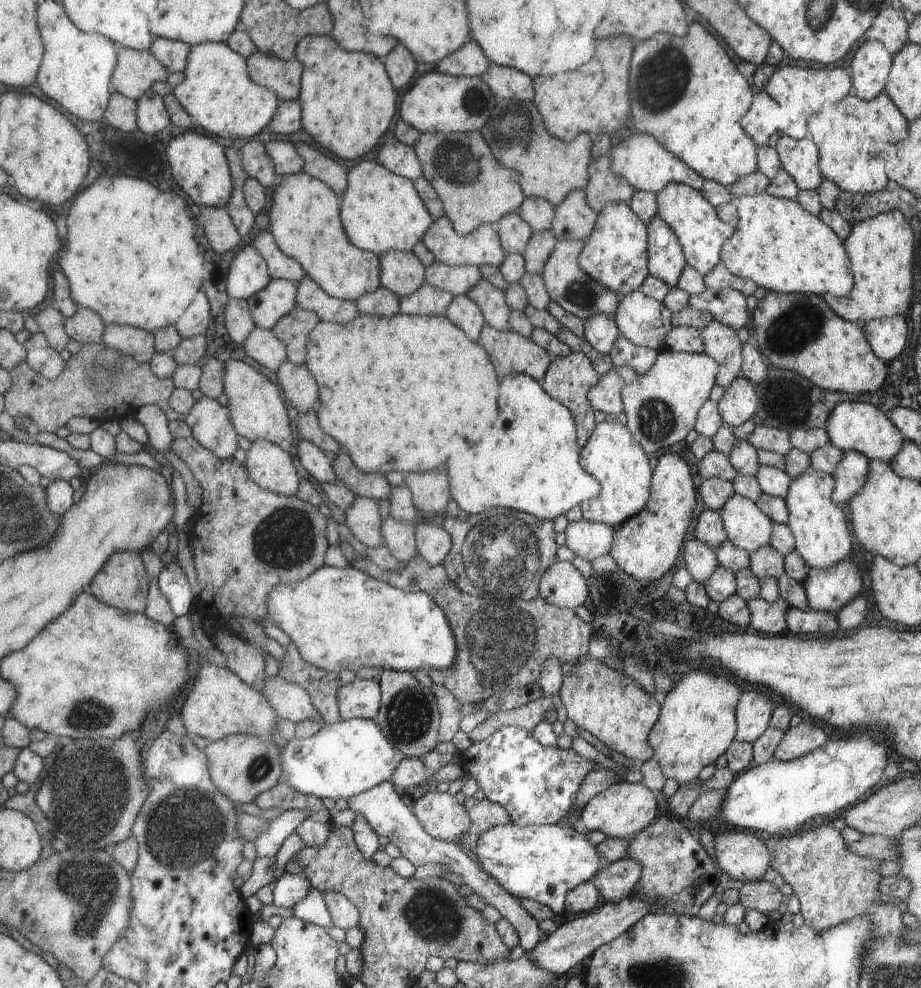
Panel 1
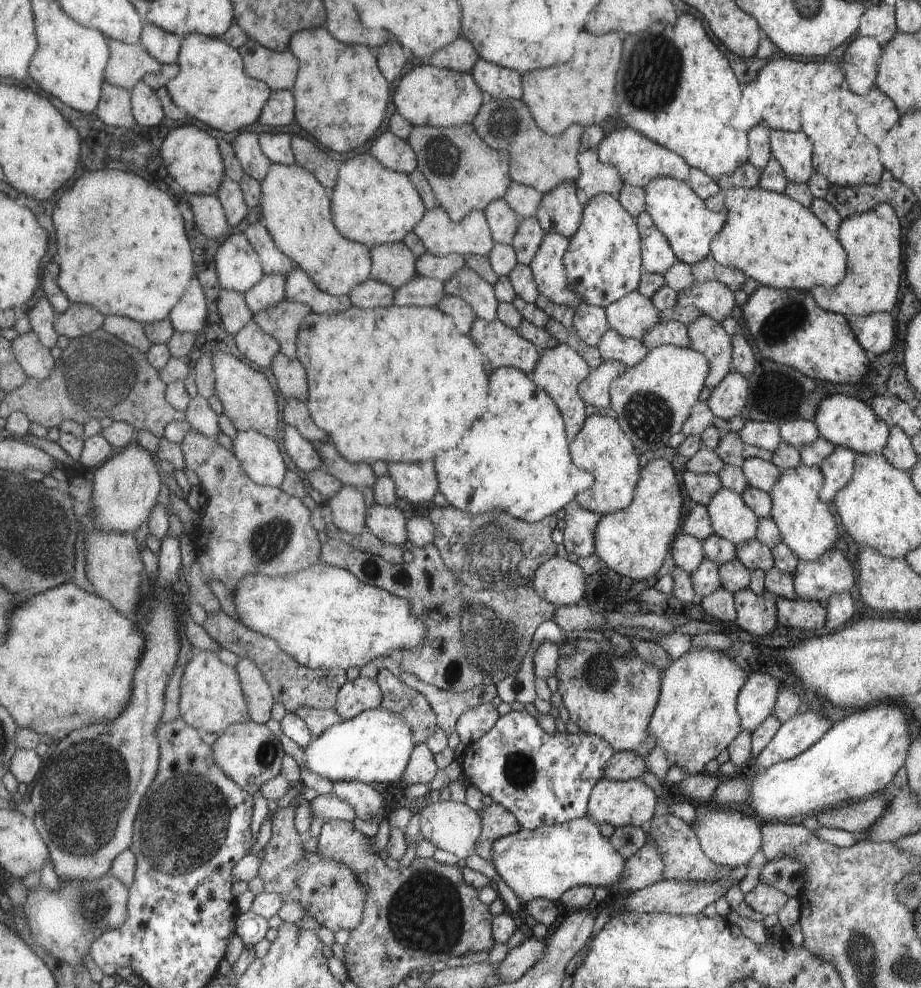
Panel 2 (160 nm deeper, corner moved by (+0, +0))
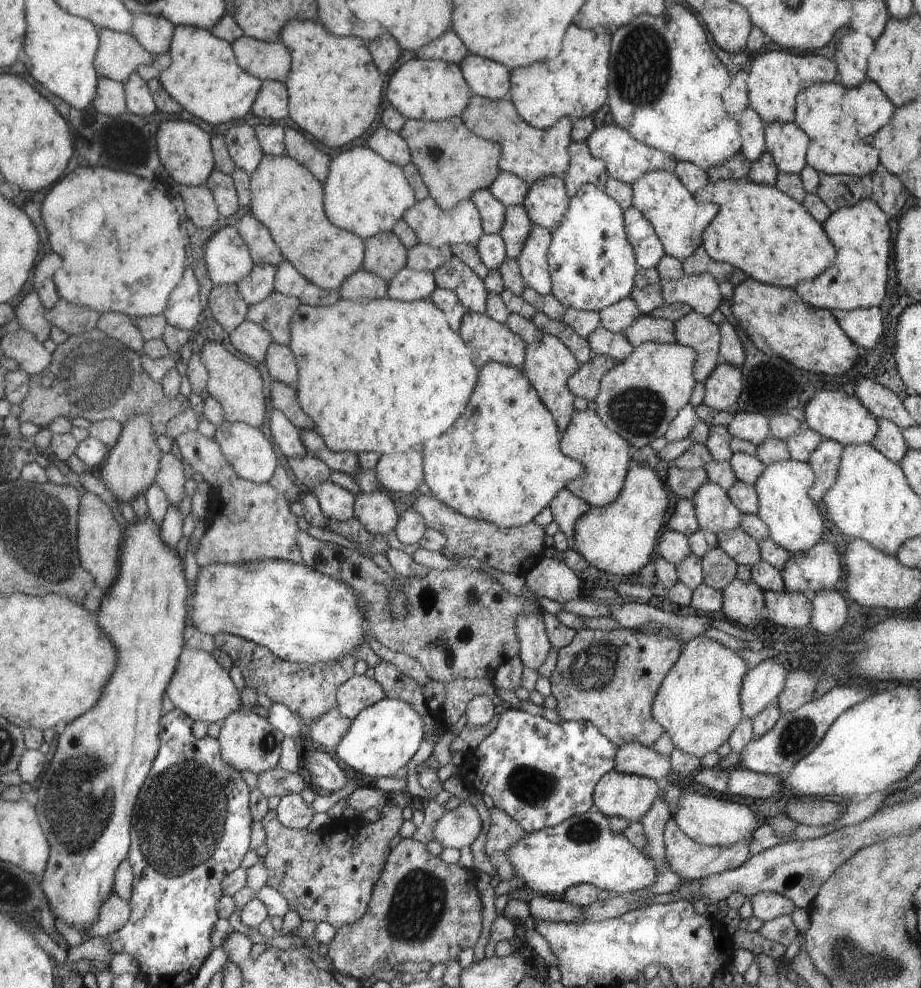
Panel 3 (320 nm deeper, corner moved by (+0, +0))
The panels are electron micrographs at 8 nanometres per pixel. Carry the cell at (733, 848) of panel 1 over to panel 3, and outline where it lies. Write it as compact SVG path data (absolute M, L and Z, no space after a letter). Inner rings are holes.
M690 789L681 794L677 809L673 812L673 819L688 838L708 846L728 846L744 839L750 841L754 828L758 828L756 818L748 806L692 792Z

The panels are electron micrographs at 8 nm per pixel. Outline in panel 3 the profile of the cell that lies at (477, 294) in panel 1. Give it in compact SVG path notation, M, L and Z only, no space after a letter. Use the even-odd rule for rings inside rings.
M458 257L449 258L433 270L438 288L455 291L468 311L484 314L489 292L484 281Z

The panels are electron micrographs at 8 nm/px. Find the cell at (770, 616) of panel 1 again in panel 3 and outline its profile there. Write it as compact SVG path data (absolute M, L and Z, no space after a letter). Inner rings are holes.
M735 578L721 593L723 603L720 615L730 623L740 622L747 630L752 630L762 618L768 617L763 590L754 581Z

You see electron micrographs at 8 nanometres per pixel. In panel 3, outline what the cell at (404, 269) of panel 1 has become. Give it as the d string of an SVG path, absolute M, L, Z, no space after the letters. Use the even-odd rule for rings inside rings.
M384 231L364 240L363 268L389 281L407 264L407 248L392 231Z

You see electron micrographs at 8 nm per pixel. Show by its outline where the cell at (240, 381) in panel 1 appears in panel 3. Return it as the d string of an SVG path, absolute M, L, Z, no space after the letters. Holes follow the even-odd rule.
M208 341L199 355L208 371L206 390L210 397L214 397L222 405L223 420L260 426L266 416L266 396L262 386L262 374L252 364L230 354L220 342Z

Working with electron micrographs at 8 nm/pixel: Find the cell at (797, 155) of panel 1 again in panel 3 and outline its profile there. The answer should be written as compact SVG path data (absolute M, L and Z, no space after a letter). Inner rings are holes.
M795 122L764 125L765 147L775 159L779 172L799 174L807 166L808 135Z

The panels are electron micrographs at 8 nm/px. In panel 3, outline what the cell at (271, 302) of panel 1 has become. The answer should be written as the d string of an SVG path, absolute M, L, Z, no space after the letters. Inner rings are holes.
M255 265L248 277L236 284L239 294L250 304L263 301L275 290L276 267L272 265Z

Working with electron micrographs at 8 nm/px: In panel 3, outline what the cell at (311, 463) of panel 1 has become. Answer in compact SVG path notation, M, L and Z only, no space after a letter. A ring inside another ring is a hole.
M278 409L270 414L270 436L278 449L285 456L301 457L307 454L306 447L300 438L300 429L295 427Z

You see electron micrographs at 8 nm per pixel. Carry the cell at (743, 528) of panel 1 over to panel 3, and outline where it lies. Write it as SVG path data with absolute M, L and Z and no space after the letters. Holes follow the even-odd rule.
M712 481L702 485L691 498L700 529L719 532L737 529L744 513L731 501L730 495Z

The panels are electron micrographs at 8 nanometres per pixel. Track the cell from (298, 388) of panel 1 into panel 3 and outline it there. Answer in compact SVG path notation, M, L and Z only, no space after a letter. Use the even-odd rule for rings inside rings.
M272 342L264 361L274 381L296 385L298 367L290 346Z

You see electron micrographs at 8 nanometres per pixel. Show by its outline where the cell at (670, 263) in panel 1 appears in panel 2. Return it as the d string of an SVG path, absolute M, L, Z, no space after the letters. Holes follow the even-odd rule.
M646 211L641 212L635 221L641 238L641 261L644 272L664 274L678 261L671 243Z

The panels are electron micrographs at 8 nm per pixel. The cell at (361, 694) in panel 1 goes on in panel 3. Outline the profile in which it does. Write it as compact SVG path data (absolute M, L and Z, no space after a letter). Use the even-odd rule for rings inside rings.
M355 675L340 686L337 709L343 717L348 717L352 721L364 709L382 701L385 696L384 686L376 679Z

